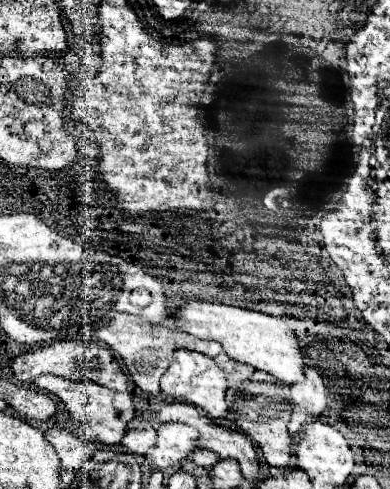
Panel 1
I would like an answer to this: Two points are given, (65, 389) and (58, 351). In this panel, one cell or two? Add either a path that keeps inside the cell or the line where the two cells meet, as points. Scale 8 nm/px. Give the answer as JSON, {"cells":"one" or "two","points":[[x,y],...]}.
{"cells":"two","points":[[35,380],[37,376],[43,374],[54,374],[67,380],[96,382],[110,389]]}

